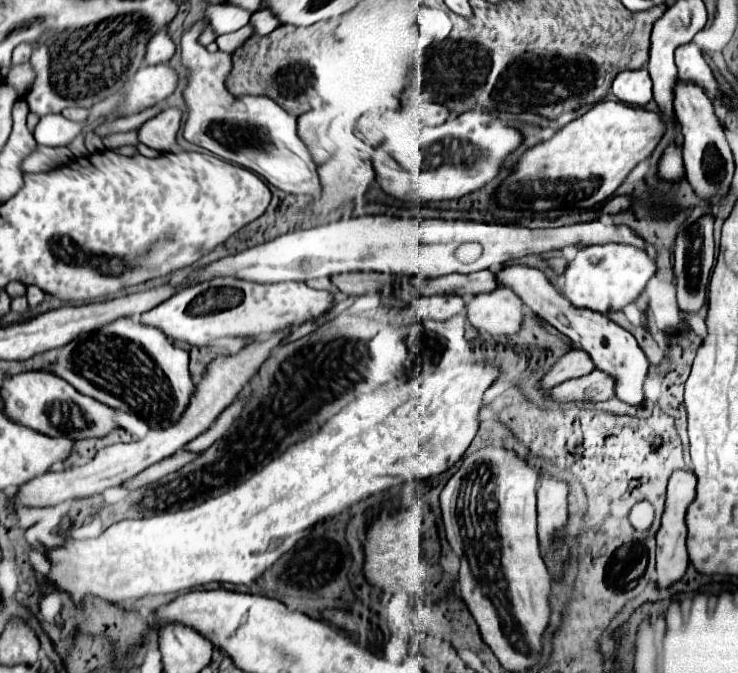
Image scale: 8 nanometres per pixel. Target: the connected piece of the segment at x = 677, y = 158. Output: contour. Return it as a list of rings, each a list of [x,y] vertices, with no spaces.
[[[670,144],[670,148],[666,148],[666,152],[664,152],[662,160],[660,160],[658,176],[664,178],[664,180],[680,180],[684,176],[682,150],[676,144]]]

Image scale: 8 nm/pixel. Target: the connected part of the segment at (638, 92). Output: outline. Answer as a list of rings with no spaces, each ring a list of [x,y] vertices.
[[[624,70],[614,78],[612,92],[626,104],[646,106],[652,100],[652,80],[646,70]]]

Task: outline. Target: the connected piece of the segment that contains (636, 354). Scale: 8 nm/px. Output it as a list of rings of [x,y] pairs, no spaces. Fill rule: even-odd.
[[[508,266],[508,268],[494,272],[494,278],[496,278],[498,286],[514,290],[524,300],[524,304],[528,308],[532,308],[532,312],[536,312],[540,318],[544,318],[548,324],[552,324],[558,332],[568,336],[574,346],[578,344],[578,348],[588,352],[588,356],[592,358],[592,362],[596,364],[598,370],[612,374],[612,378],[616,378],[616,396],[620,400],[624,400],[628,404],[642,404],[642,400],[644,400],[642,382],[644,382],[644,376],[648,374],[648,360],[646,360],[644,352],[640,350],[636,338],[628,330],[610,322],[604,314],[596,314],[592,310],[572,306],[548,282],[548,278],[542,270],[528,268],[528,266]]]

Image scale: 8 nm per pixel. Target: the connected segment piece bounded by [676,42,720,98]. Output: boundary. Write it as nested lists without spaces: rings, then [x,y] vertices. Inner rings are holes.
[[[688,42],[688,44],[676,48],[676,66],[678,66],[680,78],[692,80],[698,86],[702,86],[706,92],[710,92],[712,98],[720,98],[718,84],[716,84],[716,80],[712,76],[712,70],[704,62],[702,52],[694,42]]]

